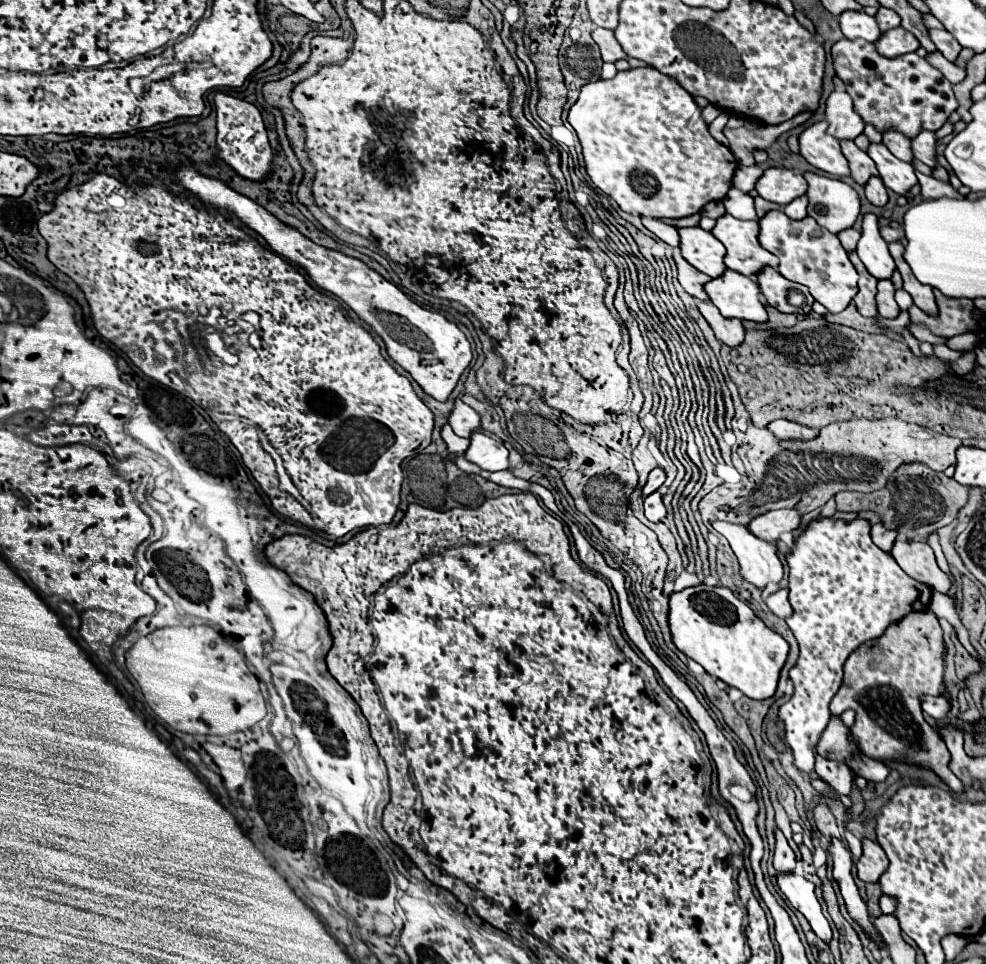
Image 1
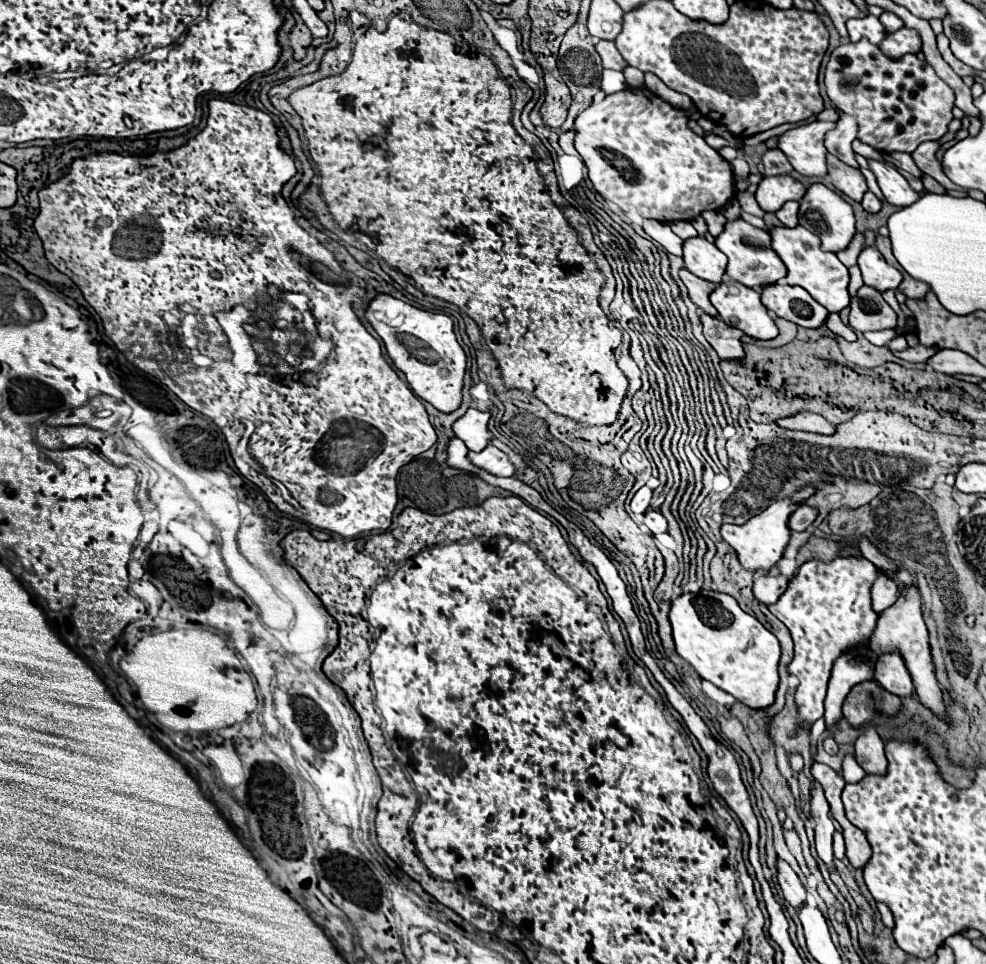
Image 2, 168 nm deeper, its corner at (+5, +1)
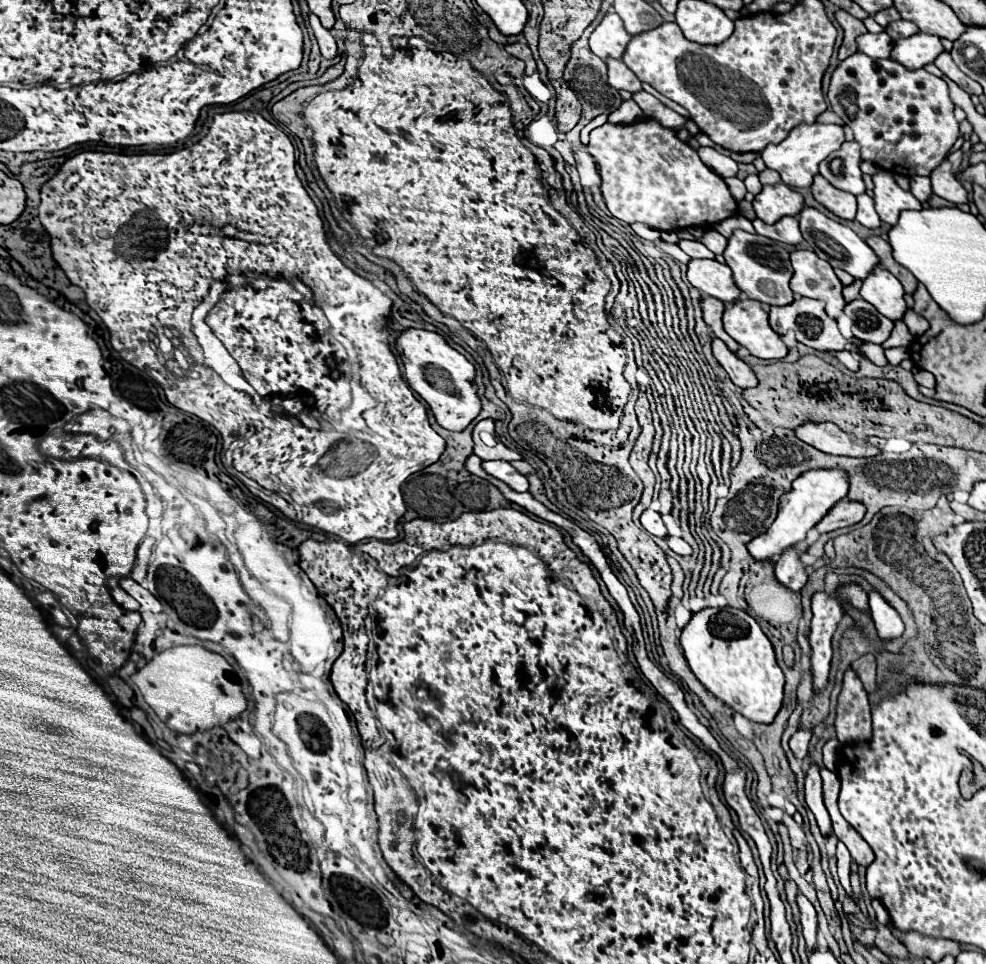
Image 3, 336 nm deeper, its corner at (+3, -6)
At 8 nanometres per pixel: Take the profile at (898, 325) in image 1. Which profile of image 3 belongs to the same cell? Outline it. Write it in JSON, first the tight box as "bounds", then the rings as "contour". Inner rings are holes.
{"bounds":[903,309,929,337],"contour":[[[912,309],[906,311],[903,321],[915,337],[921,336],[921,334],[924,334],[929,329],[929,322]]]}

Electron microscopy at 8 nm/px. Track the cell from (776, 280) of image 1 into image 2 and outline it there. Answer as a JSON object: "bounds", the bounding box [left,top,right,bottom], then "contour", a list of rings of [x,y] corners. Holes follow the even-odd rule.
{"bounds":[761,285,829,329],"contour":[[[769,285],[761,293],[763,305],[777,317],[783,317],[805,329],[819,329],[825,325],[829,313],[801,287],[791,285]]]}

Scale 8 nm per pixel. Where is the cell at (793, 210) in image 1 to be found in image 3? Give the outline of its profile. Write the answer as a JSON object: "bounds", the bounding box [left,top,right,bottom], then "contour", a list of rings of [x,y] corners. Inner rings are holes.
{"bounds":[753,216,803,244],"contour":[[[785,216],[775,224],[765,224],[763,220],[755,218],[753,226],[755,226],[757,234],[773,238],[773,240],[779,240],[779,242],[785,242],[785,244],[799,244],[803,240],[801,232],[799,232],[797,216]]]}

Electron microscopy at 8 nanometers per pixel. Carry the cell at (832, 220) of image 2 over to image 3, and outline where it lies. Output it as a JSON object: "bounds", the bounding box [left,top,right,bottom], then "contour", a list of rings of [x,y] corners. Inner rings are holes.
{"bounds":[799,206,879,280],"contour":[[[805,206],[799,212],[799,224],[801,224],[801,234],[805,238],[805,244],[813,252],[817,252],[821,258],[825,258],[833,268],[843,268],[853,278],[863,280],[873,270],[873,266],[879,264],[879,258],[875,256],[875,252],[851,228],[847,228],[845,224],[841,224],[835,218],[829,218],[825,212],[811,208],[811,206]]]}

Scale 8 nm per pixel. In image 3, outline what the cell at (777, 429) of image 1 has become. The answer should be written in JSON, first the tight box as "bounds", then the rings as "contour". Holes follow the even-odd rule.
{"bounds":[795,422,877,456],"contour":[[[803,422],[795,428],[795,436],[821,452],[839,456],[875,456],[877,448],[869,446],[865,440],[845,434],[833,422]]]}

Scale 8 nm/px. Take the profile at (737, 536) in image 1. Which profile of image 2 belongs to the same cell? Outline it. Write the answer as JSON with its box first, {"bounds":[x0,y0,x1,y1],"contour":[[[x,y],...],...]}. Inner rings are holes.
{"bounds":[721,487,815,573],"contour":[[[803,487],[799,489],[795,495],[789,495],[781,501],[771,503],[763,513],[751,517],[745,525],[723,525],[721,527],[721,535],[723,539],[737,551],[741,565],[747,571],[755,571],[755,573],[765,573],[769,571],[783,555],[789,537],[791,537],[791,529],[787,527],[787,519],[791,517],[791,511],[795,511],[797,505],[801,505],[803,501],[807,501],[811,495],[815,495],[815,487]]]}

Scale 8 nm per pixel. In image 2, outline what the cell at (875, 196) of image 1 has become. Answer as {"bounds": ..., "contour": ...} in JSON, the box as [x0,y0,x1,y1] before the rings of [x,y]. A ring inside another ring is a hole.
{"bounds":[861,191,881,213],"contour":[[[867,191],[867,193],[863,195],[861,205],[863,205],[863,209],[865,209],[867,213],[879,213],[879,209],[881,209],[881,201],[879,201],[871,191]]]}

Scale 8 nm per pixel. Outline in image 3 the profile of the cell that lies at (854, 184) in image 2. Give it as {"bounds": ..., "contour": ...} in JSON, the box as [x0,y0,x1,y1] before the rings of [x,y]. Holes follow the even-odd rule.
{"bounds":[813,174,857,220],"contour":[[[817,174],[813,186],[813,196],[831,212],[835,212],[837,216],[845,218],[845,220],[855,220],[857,214],[857,196],[835,188],[827,178],[823,178],[821,174]]]}

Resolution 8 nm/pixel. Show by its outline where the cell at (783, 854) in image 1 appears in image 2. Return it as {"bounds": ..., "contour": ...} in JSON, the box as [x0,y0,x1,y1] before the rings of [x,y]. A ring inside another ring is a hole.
{"bounds":[777,859,807,907],"contour":[[[779,859],[777,861],[777,879],[779,879],[779,885],[781,885],[781,891],[783,891],[783,897],[793,905],[793,907],[799,907],[805,903],[805,897],[807,897],[807,891],[801,883],[801,879],[795,875],[795,871],[783,861]]]}

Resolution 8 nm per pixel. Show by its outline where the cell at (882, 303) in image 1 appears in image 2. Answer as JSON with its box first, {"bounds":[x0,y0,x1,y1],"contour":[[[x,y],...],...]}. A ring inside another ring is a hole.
{"bounds":[849,285,897,331],"contour":[[[863,285],[855,297],[851,297],[849,325],[855,331],[881,331],[897,325],[895,311],[885,303],[879,291]]]}

